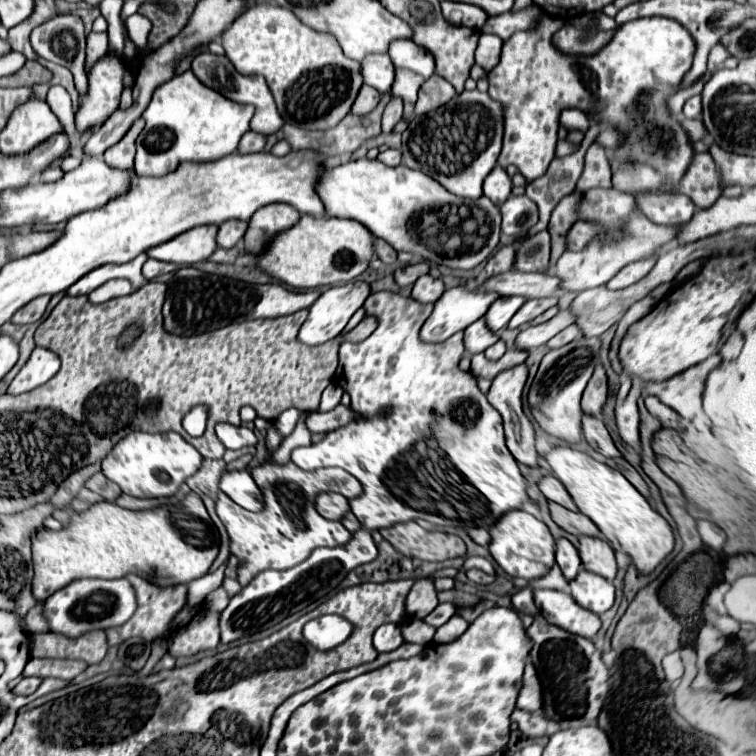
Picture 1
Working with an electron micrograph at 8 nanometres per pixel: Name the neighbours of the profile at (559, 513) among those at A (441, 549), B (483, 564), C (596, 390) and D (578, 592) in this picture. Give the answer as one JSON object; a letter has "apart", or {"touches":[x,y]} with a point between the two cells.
{"A":"apart","B":"apart","C":"apart","D":"apart"}

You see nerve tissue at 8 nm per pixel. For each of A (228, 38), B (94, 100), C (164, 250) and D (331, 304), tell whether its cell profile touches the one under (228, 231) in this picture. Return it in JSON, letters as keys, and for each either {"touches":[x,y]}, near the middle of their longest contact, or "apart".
{"A":"apart","B":"apart","C":{"touches":[216,237]},"D":"apart"}

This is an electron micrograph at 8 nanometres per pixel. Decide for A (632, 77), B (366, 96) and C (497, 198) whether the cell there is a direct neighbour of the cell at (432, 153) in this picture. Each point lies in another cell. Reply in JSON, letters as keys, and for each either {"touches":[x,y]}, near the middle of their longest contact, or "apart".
{"A":{"touches":[502,123]},"B":"apart","C":{"touches":[485,177]}}

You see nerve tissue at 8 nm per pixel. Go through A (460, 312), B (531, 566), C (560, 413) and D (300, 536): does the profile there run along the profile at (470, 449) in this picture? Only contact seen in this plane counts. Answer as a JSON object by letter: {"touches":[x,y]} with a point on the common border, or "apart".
{"A":{"touches":[423,324]},"B":{"touches":[510,510]},"C":"apart","D":{"touches":[303,468]}}

